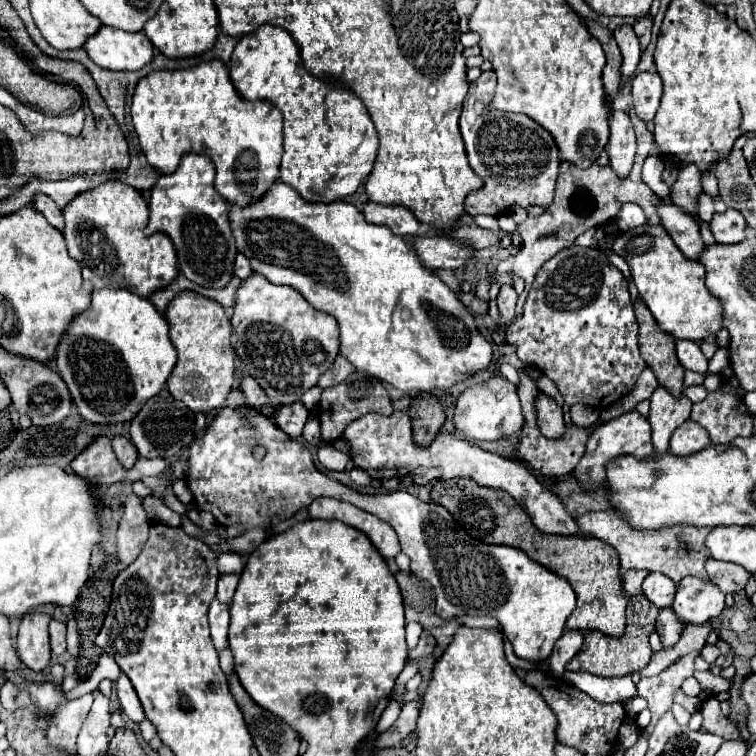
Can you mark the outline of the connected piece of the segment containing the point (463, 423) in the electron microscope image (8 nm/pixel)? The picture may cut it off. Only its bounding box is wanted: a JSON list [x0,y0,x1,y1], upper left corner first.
[455,377,525,441]

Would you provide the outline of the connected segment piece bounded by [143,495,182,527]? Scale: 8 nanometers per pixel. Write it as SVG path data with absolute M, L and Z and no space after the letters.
M152 495L143 498L143 507L151 520L171 527L180 527L182 518Z

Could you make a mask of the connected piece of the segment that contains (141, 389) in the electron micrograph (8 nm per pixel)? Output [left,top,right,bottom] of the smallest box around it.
[53,289,177,425]

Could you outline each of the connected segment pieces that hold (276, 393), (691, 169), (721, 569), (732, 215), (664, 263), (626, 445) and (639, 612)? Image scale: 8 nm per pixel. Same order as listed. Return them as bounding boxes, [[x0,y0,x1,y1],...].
[[231,275,339,403],[671,165,701,221],[705,559,749,595],[711,209,747,245],[611,225,721,341],[575,411,653,491],[567,595,659,677]]

